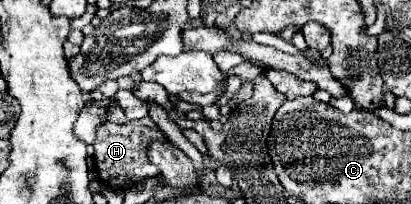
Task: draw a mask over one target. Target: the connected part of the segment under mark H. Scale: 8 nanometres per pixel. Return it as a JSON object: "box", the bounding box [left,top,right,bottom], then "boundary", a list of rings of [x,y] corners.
{"box":[93,116,167,188],"boundary":[[[149,116],[127,122],[127,124],[103,122],[103,126],[97,128],[97,140],[93,144],[97,176],[105,182],[115,182],[111,186],[117,186],[117,188],[131,188],[147,176],[159,176],[159,170],[153,168],[145,158],[145,148],[151,140],[167,140],[167,136],[155,126],[155,122]]]}

